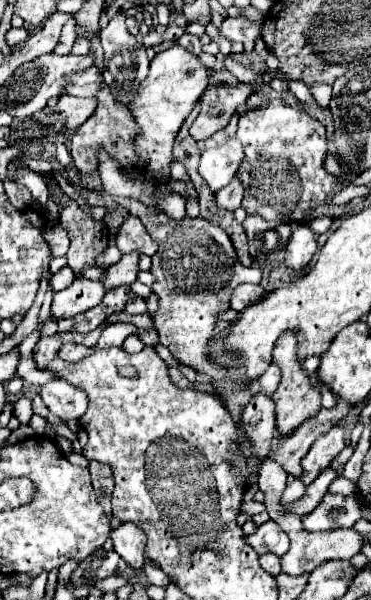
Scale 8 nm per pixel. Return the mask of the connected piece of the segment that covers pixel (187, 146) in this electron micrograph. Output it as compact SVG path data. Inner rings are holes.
M196 106L196 108L192 110L192 114L184 120L184 124L182 124L180 132L178 132L176 144L174 144L174 160L182 162L182 164L186 166L188 176L190 176L190 156L196 156L196 158L198 158L198 146L196 146L196 142L190 138L188 128L190 128L190 124L196 120L198 112L200 112L200 106Z

